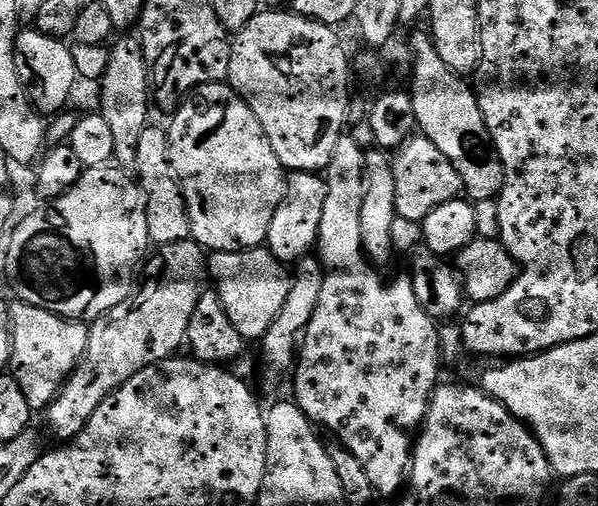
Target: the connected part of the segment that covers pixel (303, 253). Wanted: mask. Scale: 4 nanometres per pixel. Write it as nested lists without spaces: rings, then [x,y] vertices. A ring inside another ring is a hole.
[[[292,171],[287,175],[287,188],[277,213],[269,224],[266,250],[278,257],[284,265],[294,265],[308,258],[316,250],[321,229],[321,213],[325,213],[327,181],[314,171]]]

